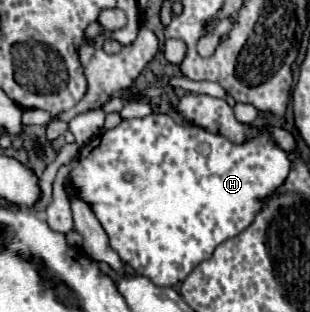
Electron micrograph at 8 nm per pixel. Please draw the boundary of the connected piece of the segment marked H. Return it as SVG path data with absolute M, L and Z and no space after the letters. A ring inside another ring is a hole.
M152 113L152 115L144 117L144 119L124 119L118 127L114 127L110 131L102 131L88 145L84 145L82 151L80 151L80 159L76 159L72 163L72 171L66 177L66 187L70 185L78 193L78 197L90 205L90 209L96 213L100 225L104 227L112 249L120 255L120 259L132 271L142 273L154 285L174 287L178 281L184 281L184 277L188 277L188 273L192 273L192 269L196 265L200 265L200 261L206 261L208 257L212 257L212 253L216 251L216 247L220 243L224 243L230 237L236 237L240 231L244 231L248 225L252 225L256 213L260 213L260 209L266 205L266 201L276 195L276 189L280 185L284 185L290 169L292 169L292 159L290 159L288 151L284 151L272 139L272 135L268 131L258 133L256 137L250 137L244 143L234 143L234 141L226 139L224 135L210 133L210 131L206 131L202 127L196 127L196 125L190 125L190 123L176 123L170 115Z

